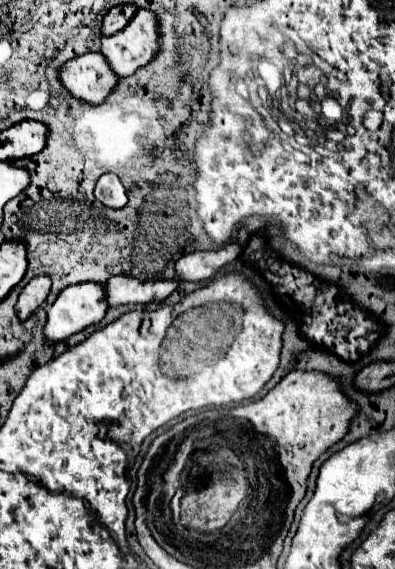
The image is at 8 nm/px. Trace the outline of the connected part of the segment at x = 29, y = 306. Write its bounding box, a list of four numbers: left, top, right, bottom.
[16,276,50,320]

